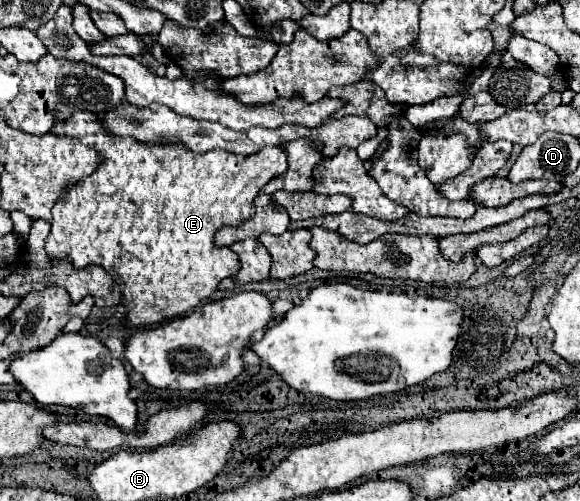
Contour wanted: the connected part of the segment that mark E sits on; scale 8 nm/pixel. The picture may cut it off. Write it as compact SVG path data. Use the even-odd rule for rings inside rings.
M78 112L72 118L68 118L66 122L58 120L54 130L54 134L70 134L72 138L82 138L82 142L86 142L88 146L94 146L96 150L100 150L106 158L104 162L98 166L98 170L94 174L90 174L90 178L84 178L82 182L78 182L76 186L70 186L70 190L66 190L62 202L58 202L58 206L54 206L52 210L52 230L50 236L46 240L46 254L52 262L62 260L62 258L70 258L70 264L76 270L86 268L88 264L98 264L102 266L112 280L120 286L122 290L122 300L120 304L126 308L126 324L130 326L146 326L146 324L160 324L164 320L172 320L176 316L180 316L182 312L192 310L194 306L198 306L202 300L206 300L216 288L218 284L228 278L228 276L236 276L240 270L240 262L238 256L230 250L230 248L218 248L214 246L214 232L220 230L222 226L240 226L246 218L250 218L250 214L254 214L254 198L258 196L258 192L278 174L286 172L286 154L282 154L282 148L278 146L266 146L266 150L260 150L258 154L252 154L250 158L246 156L236 156L236 154L226 154L226 150L210 150L206 154L190 154L188 150L184 150L182 146L146 146L140 142L128 140L128 138L114 138L114 134L106 134L102 122L92 116L90 112Z

